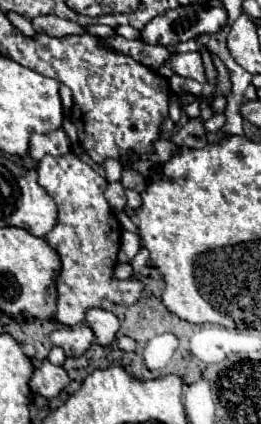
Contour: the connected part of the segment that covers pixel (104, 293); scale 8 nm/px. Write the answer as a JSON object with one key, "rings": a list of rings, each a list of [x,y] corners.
{"rings":[[[68,152],[64,156],[44,156],[38,162],[38,184],[54,198],[58,206],[58,224],[46,236],[46,242],[58,252],[62,260],[62,270],[56,278],[56,320],[66,326],[76,326],[84,320],[86,310],[100,308],[102,302],[122,306],[138,302],[144,284],[136,278],[114,278],[122,226],[104,198],[104,190],[108,186],[106,178],[90,168],[80,156]]]}

